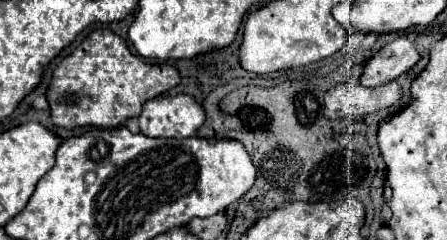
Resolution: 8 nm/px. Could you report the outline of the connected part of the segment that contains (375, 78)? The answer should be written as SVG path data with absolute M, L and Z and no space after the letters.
M400 35L384 49L380 49L366 65L360 77L360 85L364 87L378 87L384 83L394 81L400 73L412 69L420 59L416 45L406 37Z

